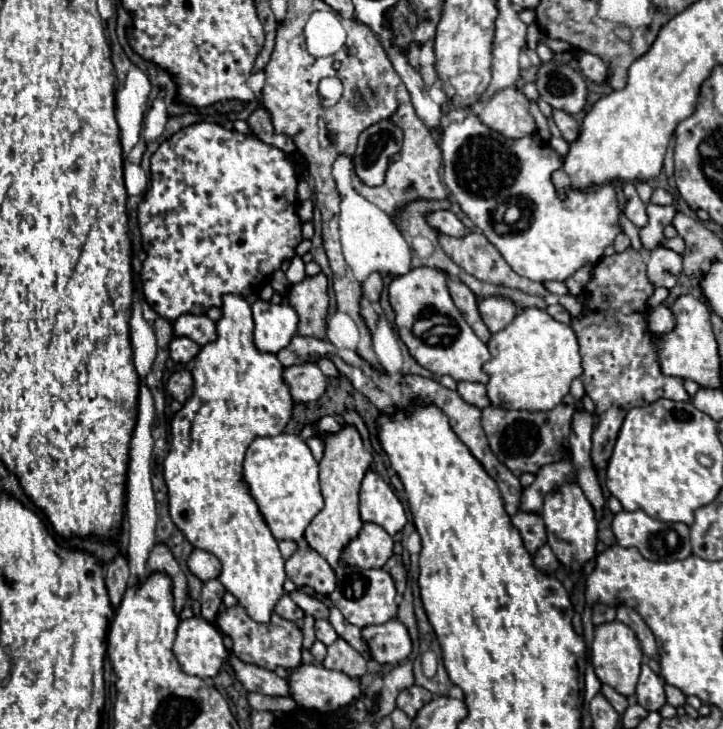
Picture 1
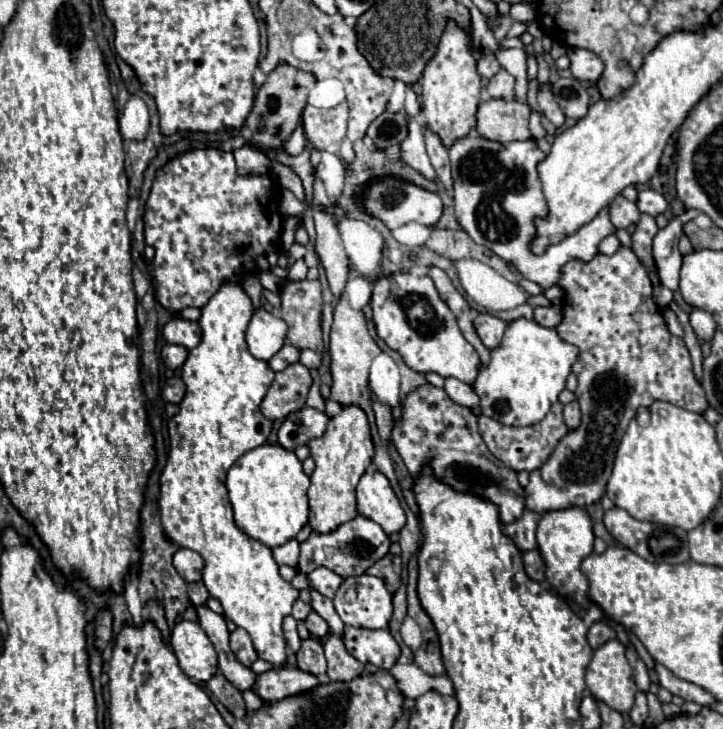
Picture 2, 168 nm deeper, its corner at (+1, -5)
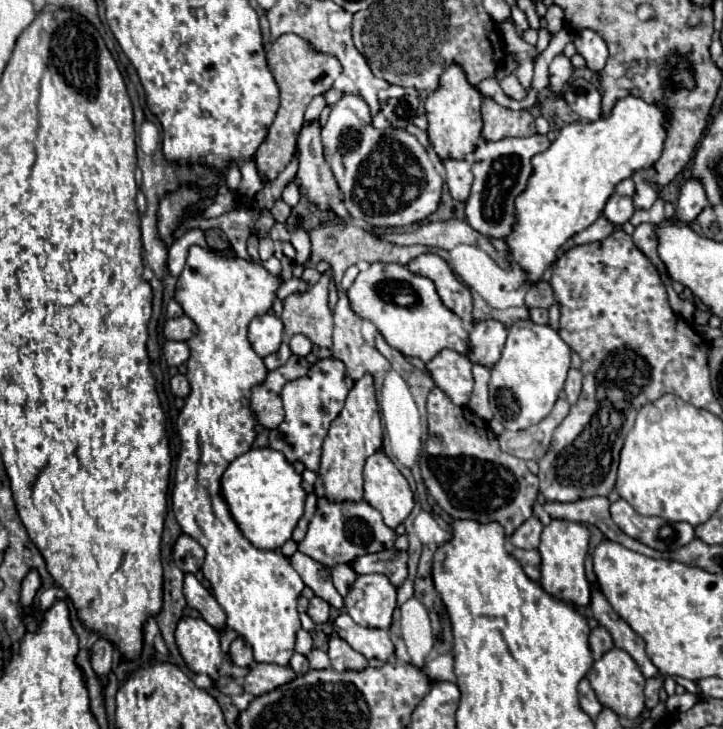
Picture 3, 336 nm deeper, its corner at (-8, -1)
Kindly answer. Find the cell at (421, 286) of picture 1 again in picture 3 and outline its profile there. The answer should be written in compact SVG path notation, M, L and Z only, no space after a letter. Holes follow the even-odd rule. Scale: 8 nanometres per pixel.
M373 263L357 275L347 293L353 311L363 319L373 321L383 339L403 355L417 357L425 363L443 349L457 351L465 357L469 355L469 331L463 327L463 321L441 303L431 279L413 275L405 265Z

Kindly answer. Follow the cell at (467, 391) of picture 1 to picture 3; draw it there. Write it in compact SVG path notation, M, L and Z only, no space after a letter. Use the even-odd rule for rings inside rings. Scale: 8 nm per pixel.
M443 349L433 361L427 363L427 369L439 389L443 389L453 403L467 405L473 391L471 361L457 351Z

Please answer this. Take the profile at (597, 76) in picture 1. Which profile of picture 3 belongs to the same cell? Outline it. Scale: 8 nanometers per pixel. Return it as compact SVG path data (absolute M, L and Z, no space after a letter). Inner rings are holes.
M591 29L579 31L575 35L573 43L577 47L577 53L585 59L585 63L591 71L601 71L605 67L607 57L609 57L607 45L595 31L591 31Z

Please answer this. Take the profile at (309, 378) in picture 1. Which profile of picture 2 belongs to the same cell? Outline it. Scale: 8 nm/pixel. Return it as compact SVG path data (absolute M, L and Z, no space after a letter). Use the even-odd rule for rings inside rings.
M292 363L284 371L278 371L266 397L260 403L260 411L270 421L282 421L288 413L304 407L304 399L312 385L310 371L302 363Z

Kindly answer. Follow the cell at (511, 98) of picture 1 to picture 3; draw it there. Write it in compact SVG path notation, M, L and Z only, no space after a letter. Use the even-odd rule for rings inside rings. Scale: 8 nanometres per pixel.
M483 99L483 137L487 141L499 141L505 137L529 137L535 135L535 117L529 109L511 111L493 99Z

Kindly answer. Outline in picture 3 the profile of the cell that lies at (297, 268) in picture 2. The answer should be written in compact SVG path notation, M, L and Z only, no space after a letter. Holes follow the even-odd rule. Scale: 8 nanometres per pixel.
M289 279L289 281L283 281L283 285L281 285L281 289L277 291L277 297L279 299L285 299L287 295L291 295L291 293L295 293L297 289L299 289L299 285L301 285L301 279Z

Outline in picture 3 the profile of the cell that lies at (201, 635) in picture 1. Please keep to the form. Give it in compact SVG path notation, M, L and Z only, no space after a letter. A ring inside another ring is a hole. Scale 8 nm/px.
M183 617L175 631L177 647L187 663L187 667L195 673L205 673L215 677L223 663L219 633L205 623L205 619Z

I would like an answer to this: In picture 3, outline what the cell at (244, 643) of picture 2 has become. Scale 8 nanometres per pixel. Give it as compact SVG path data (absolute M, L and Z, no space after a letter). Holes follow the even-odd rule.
M237 637L233 643L231 643L231 649L229 649L229 657L235 665L239 667L247 667L253 663L253 649L241 639Z

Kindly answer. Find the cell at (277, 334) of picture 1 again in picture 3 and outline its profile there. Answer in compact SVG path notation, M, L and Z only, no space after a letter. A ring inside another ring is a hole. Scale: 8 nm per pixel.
M269 313L251 321L249 341L259 357L267 357L273 351L277 351L277 347L281 347L283 329L285 329L285 325L281 323L281 319L275 315L269 315Z

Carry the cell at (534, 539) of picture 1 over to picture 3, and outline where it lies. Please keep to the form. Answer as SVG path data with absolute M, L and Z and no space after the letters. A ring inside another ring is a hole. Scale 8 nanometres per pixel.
M529 517L511 537L513 547L523 547L523 549L537 549L539 547L539 537L543 531L543 523L537 517Z

